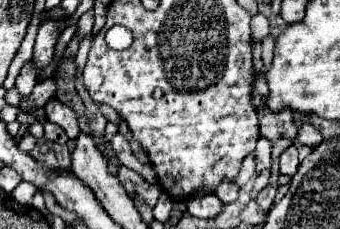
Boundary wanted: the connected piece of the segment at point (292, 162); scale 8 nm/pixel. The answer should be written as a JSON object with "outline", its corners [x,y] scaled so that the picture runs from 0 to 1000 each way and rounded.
{"outline":[[[853,633],[829,677],[824,677],[824,755],[829,764],[865,764],[876,738],[876,651]]]}

